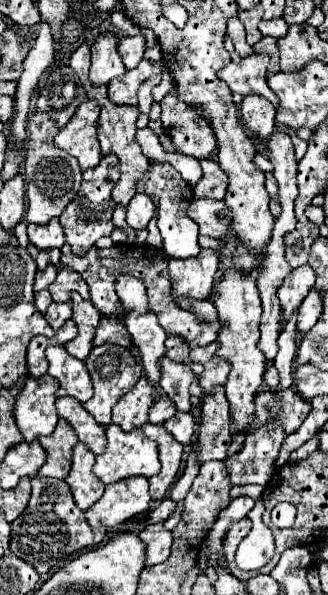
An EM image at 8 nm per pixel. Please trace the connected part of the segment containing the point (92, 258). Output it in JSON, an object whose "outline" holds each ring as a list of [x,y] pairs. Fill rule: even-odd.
{"outline":[[[63,245],[61,247],[61,263],[71,267],[73,271],[79,271],[81,277],[87,281],[89,291],[91,291],[91,301],[97,307],[97,311],[101,315],[107,317],[123,317],[123,307],[119,303],[119,297],[115,293],[115,279],[121,273],[127,275],[135,275],[137,279],[141,279],[147,287],[147,295],[149,295],[149,307],[151,311],[157,315],[159,325],[167,331],[167,335],[179,335],[183,339],[187,339],[189,345],[209,345],[217,339],[223,323],[221,319],[215,319],[211,323],[199,321],[195,315],[191,315],[189,311],[177,307],[173,303],[171,297],[171,283],[169,283],[169,271],[167,271],[167,263],[169,257],[165,255],[163,249],[155,249],[149,245],[113,245],[109,249],[91,249],[85,257],[75,257],[71,253],[71,247]]]}

